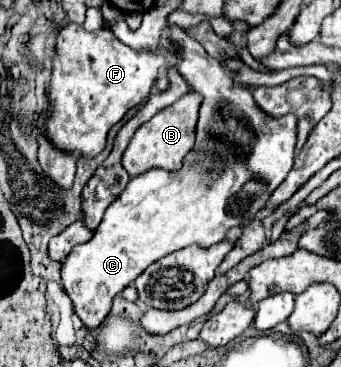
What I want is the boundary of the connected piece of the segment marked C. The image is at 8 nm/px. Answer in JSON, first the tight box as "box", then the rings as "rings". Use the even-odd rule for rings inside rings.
{"box":[60,27,296,331],"rings":[[[166,27],[166,37],[172,43],[182,43],[178,71],[186,83],[190,83],[192,91],[202,95],[194,151],[186,155],[180,171],[150,169],[144,175],[130,179],[126,189],[106,209],[92,239],[74,247],[62,261],[60,275],[64,291],[72,299],[74,313],[90,331],[100,327],[110,313],[112,299],[150,263],[156,263],[182,247],[190,247],[192,243],[206,249],[222,241],[230,227],[248,223],[266,205],[272,191],[292,169],[296,117],[284,115],[272,119],[266,115],[256,107],[252,93],[238,85],[222,63],[210,57],[204,47],[190,39],[180,27]],[[218,115],[220,127],[216,121]],[[210,121],[214,137],[212,147],[206,149]]]}

